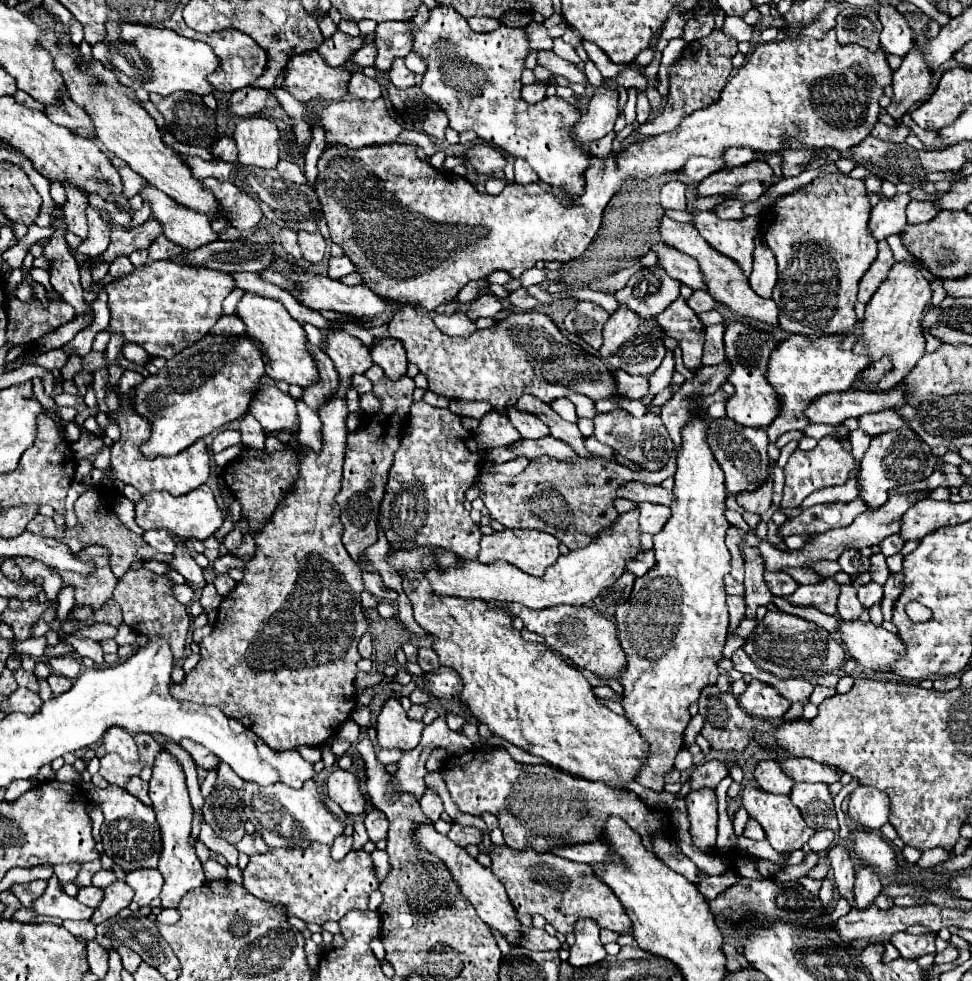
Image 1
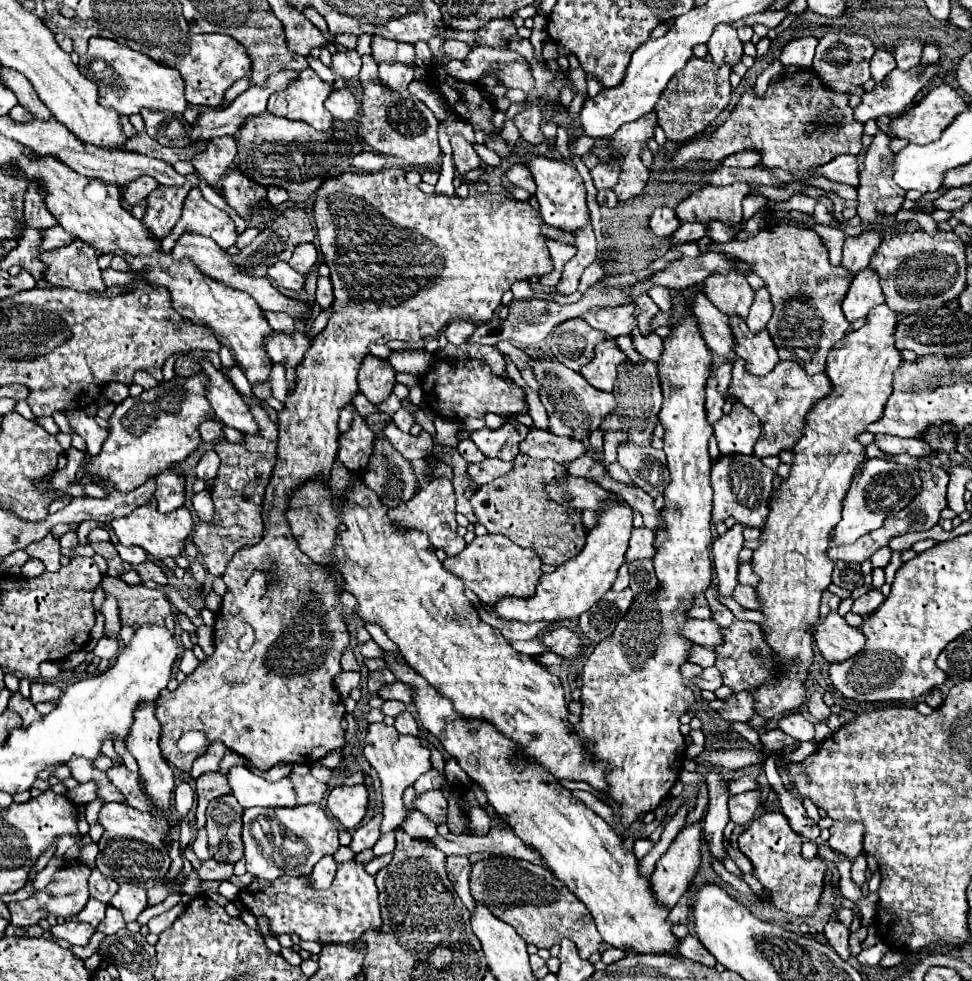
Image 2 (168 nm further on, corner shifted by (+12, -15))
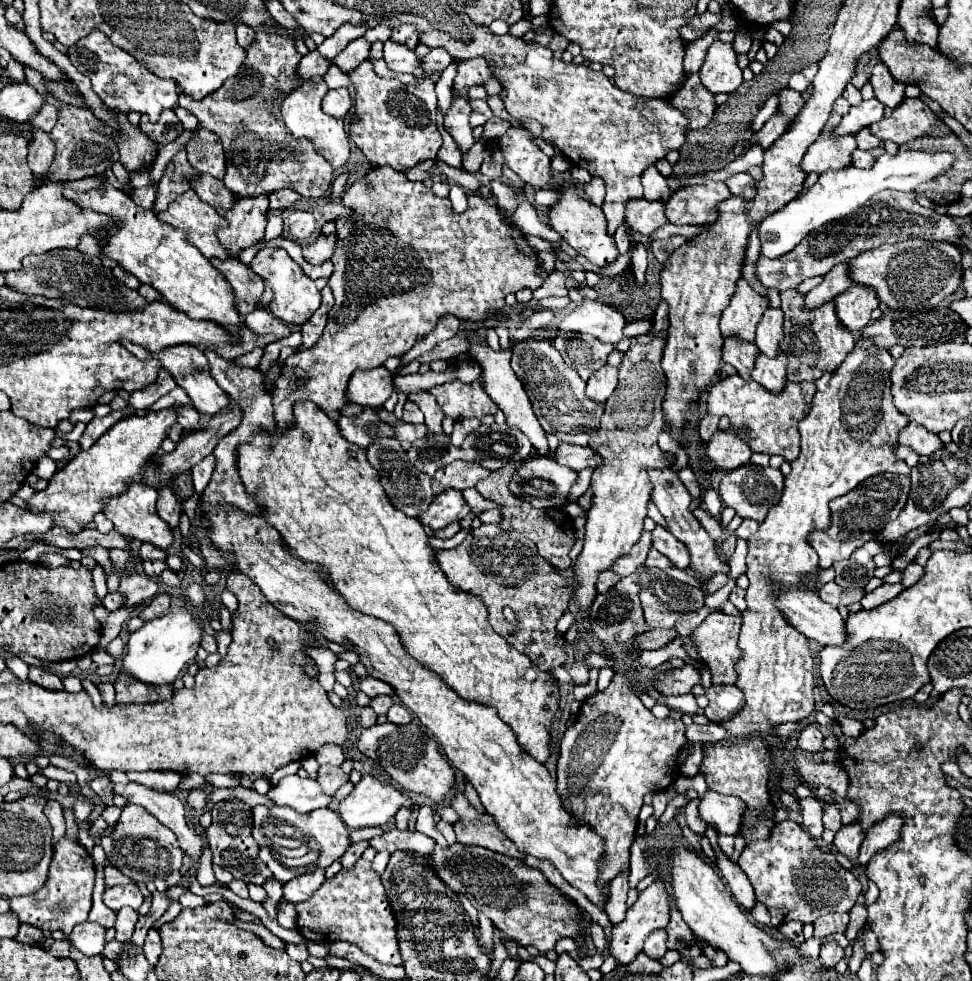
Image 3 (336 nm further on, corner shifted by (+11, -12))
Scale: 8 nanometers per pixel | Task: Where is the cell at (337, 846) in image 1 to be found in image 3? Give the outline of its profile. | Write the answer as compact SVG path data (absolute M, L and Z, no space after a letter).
M316 869L312 873L306 873L306 875L300 875L288 883L284 883L284 899L288 903L300 903L300 901L306 901L310 899L318 889L320 885L324 883L324 869Z

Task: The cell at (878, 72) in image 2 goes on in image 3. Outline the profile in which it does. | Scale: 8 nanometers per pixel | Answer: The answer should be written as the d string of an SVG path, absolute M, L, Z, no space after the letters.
M878 63L878 65L872 69L870 83L872 83L872 87L874 87L874 97L876 97L882 105L886 105L886 107L890 107L890 109L896 109L896 107L906 99L906 97L904 97L904 85L896 83L896 81L890 77L886 65L880 65L880 63Z

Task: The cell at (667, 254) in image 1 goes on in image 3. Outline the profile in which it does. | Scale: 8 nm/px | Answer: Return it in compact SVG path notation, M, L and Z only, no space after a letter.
M728 337L722 347L722 361L730 363L742 379L750 379L754 361L758 357L758 347L754 343L738 341L738 337Z

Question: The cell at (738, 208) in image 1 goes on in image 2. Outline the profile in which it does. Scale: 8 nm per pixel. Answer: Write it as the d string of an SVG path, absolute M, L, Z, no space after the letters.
M681 222L681 226L677 228L677 232L673 232L671 236L671 244L679 244L679 242L695 242L699 238L707 236L707 226L705 224L689 224L689 222Z

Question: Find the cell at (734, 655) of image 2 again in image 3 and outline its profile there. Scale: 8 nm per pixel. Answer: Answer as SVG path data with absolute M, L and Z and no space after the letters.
M714 611L690 633L700 659L712 671L714 685L734 685L736 681L734 665L740 657L736 647L738 621L740 617Z

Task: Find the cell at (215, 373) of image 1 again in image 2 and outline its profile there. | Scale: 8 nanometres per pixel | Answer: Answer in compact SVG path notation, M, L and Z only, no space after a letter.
M197 372L187 378L171 378L161 386L143 390L141 396L129 396L117 404L109 418L109 436L103 442L99 456L87 462L85 472L97 480L111 482L119 492L129 492L145 484L149 478L169 470L181 462L201 444L197 424L205 420L217 420L209 400L205 400L205 372Z

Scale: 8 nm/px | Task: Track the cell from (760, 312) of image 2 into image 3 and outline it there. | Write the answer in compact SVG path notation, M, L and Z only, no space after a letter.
M768 307L758 331L756 331L756 345L758 349L768 355L768 357L776 357L780 353L780 341L782 341L782 311L780 309L772 309Z

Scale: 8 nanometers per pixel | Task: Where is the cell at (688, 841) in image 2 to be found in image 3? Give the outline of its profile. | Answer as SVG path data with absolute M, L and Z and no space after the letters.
M652 883L648 889L644 889L636 901L634 907L630 907L626 911L626 919L618 925L614 925L612 931L612 949L610 953L614 955L618 965L628 965L634 961L634 957L642 951L642 945L646 941L646 937L656 931L656 929L664 929L670 921L670 899L666 897L664 885L662 883Z

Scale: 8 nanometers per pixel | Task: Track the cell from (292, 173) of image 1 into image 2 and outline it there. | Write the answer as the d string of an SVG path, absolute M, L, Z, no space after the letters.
M267 188L267 200L273 202L273 206L281 206L289 200L289 196L283 188Z

